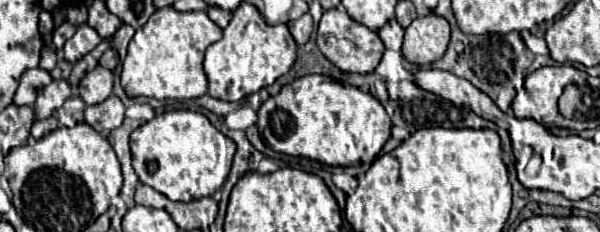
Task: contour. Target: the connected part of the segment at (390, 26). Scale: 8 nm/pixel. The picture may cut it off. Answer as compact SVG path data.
M390 20L386 22L380 30L378 30L378 36L382 38L384 46L390 48L390 50L400 50L402 46L402 36L404 36L404 28L396 22L396 20Z

